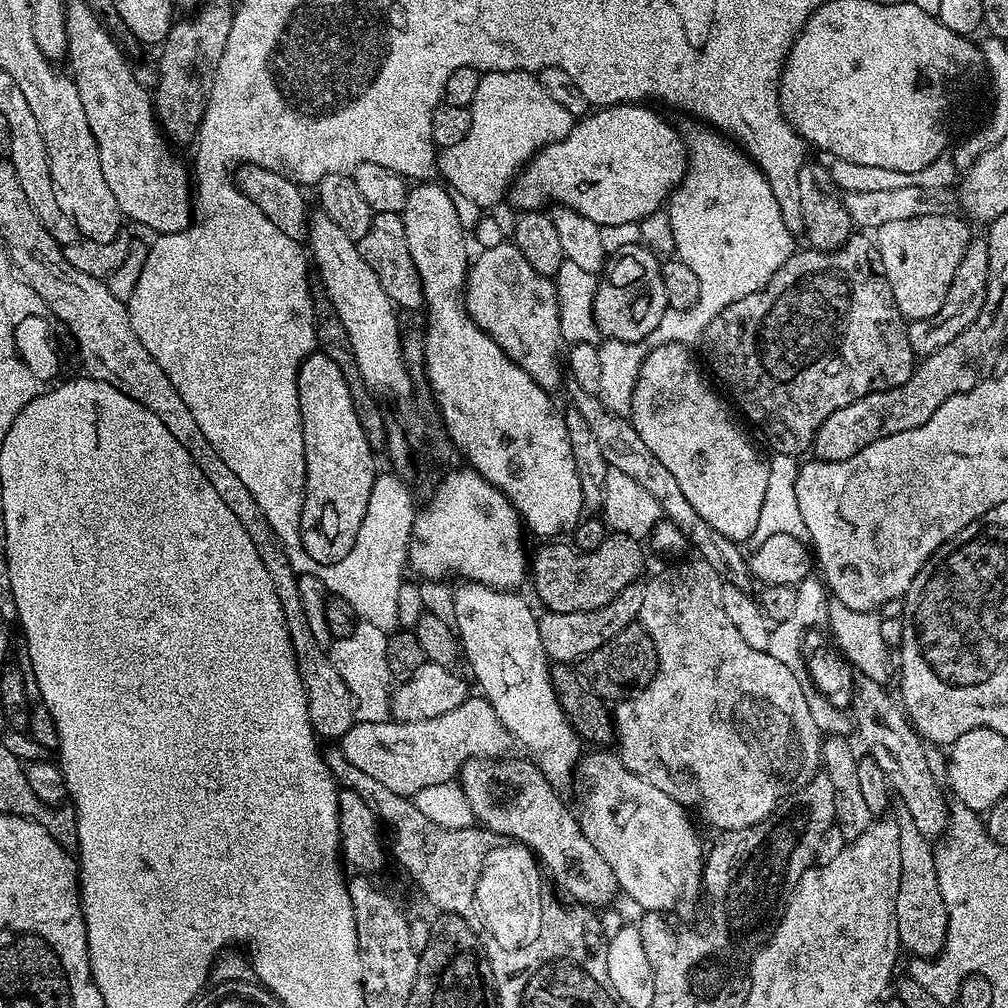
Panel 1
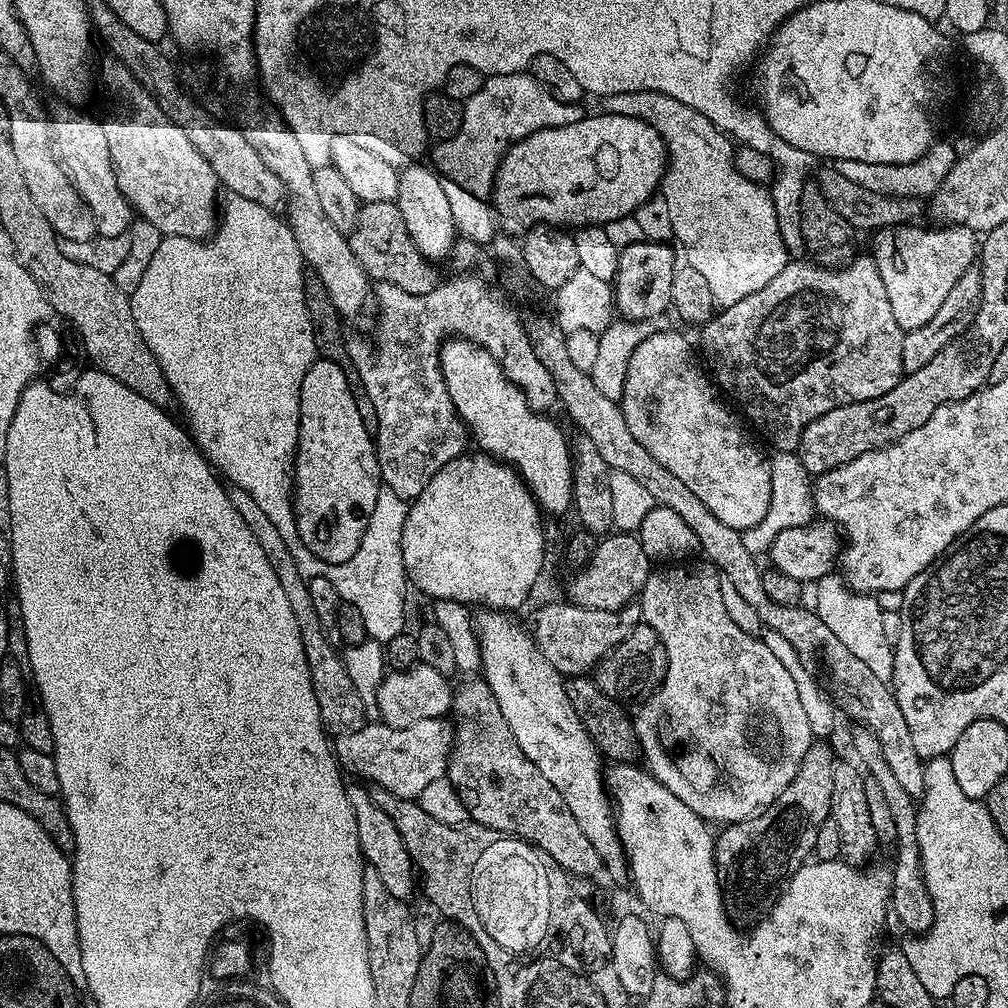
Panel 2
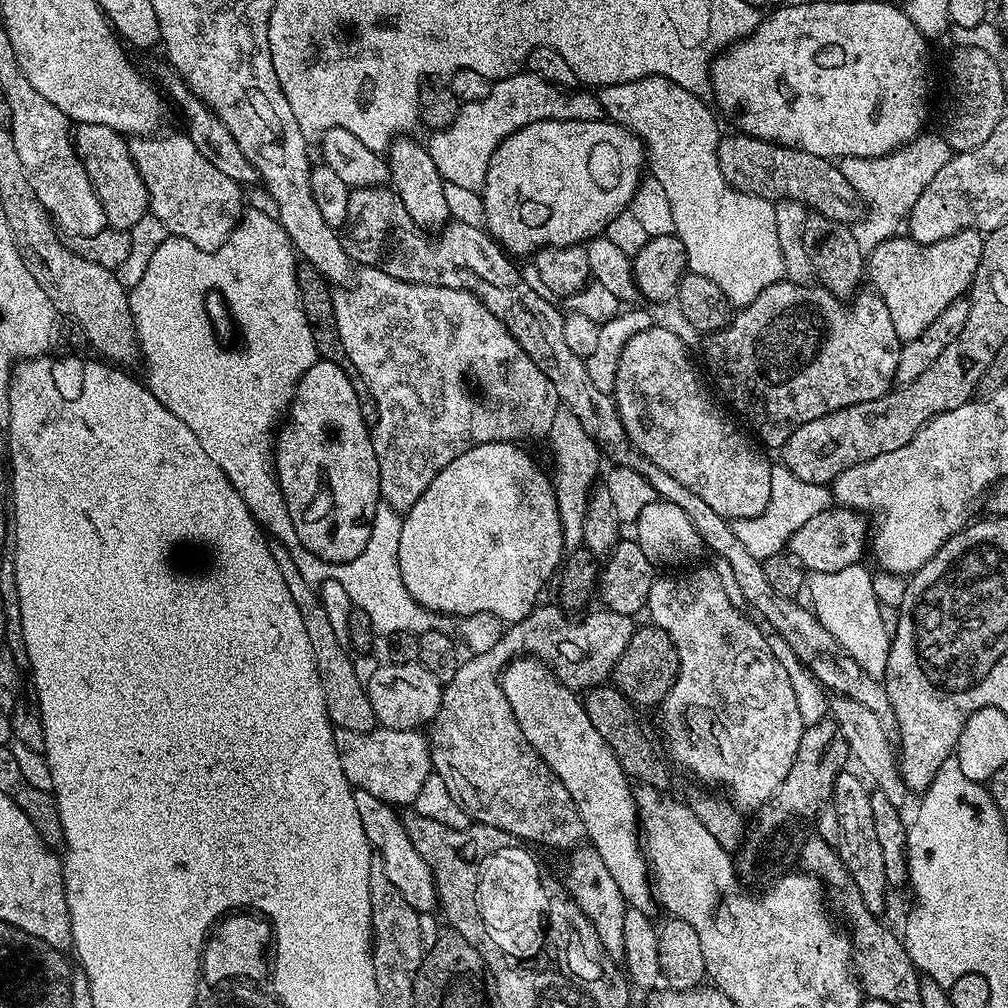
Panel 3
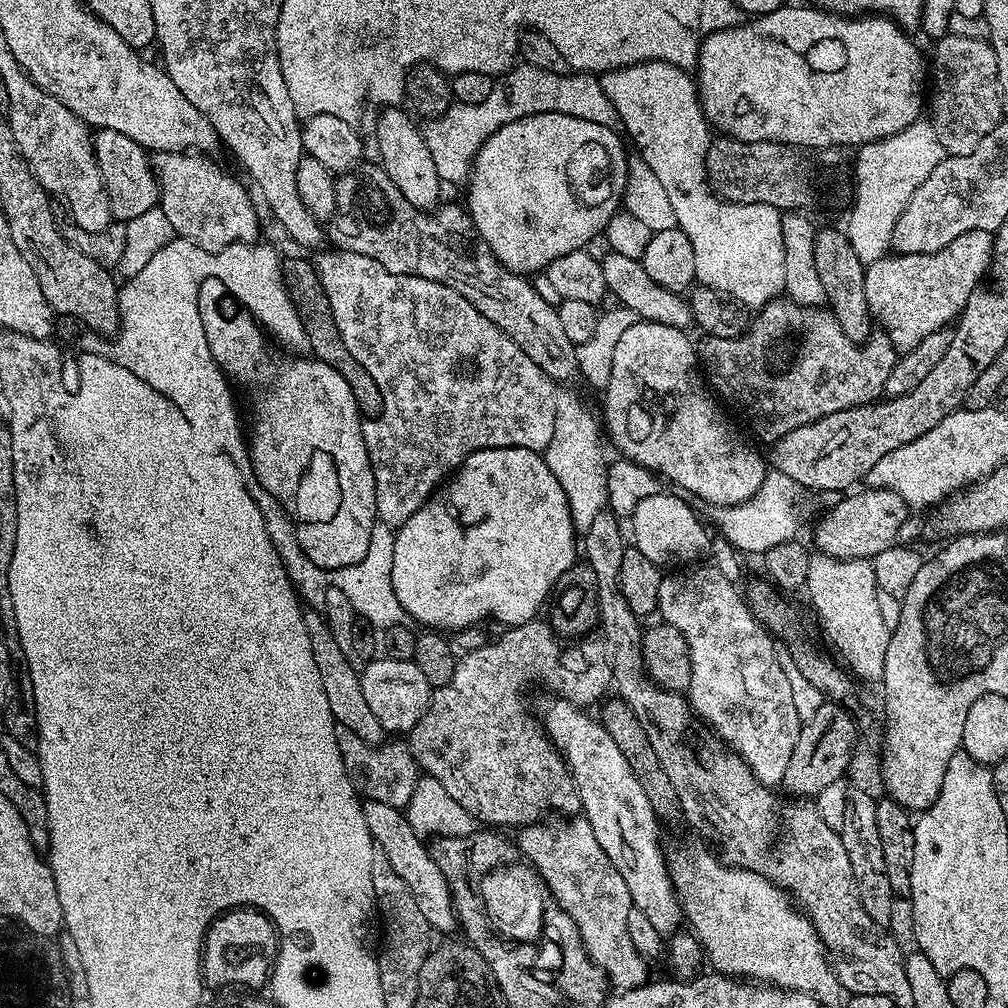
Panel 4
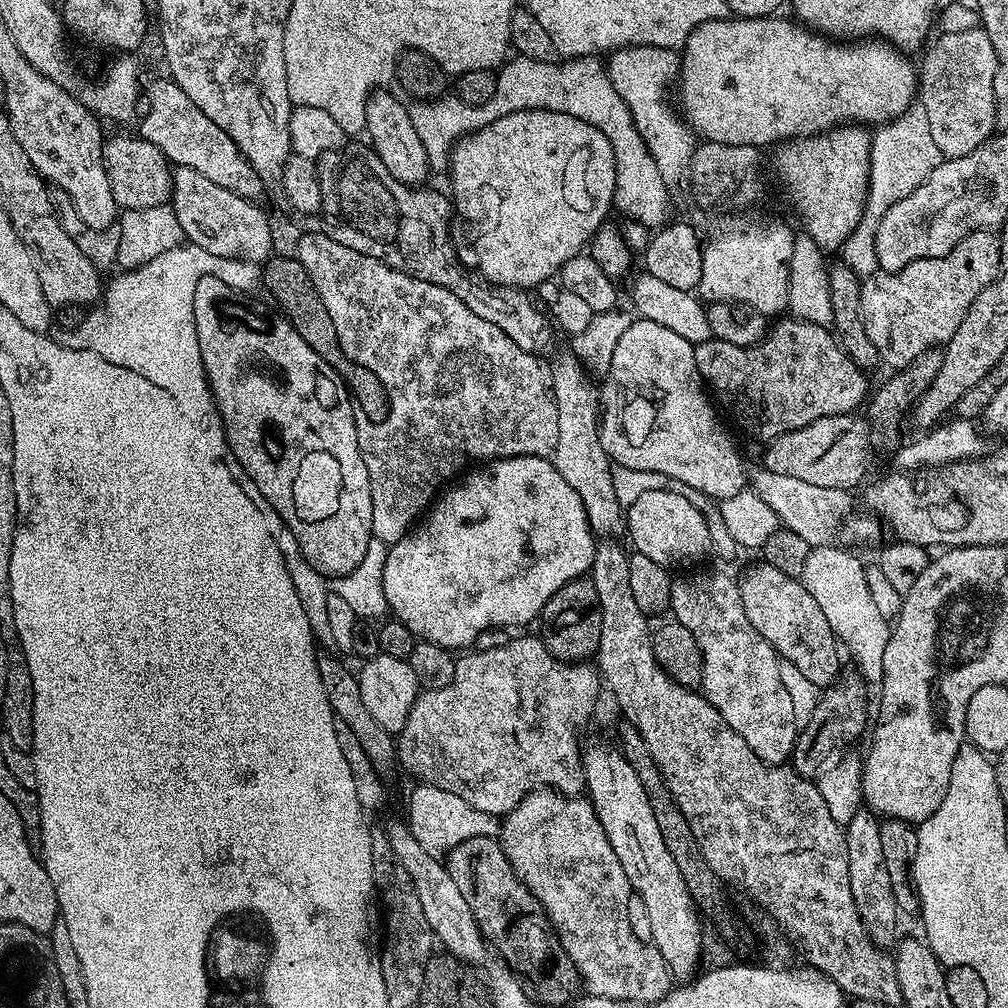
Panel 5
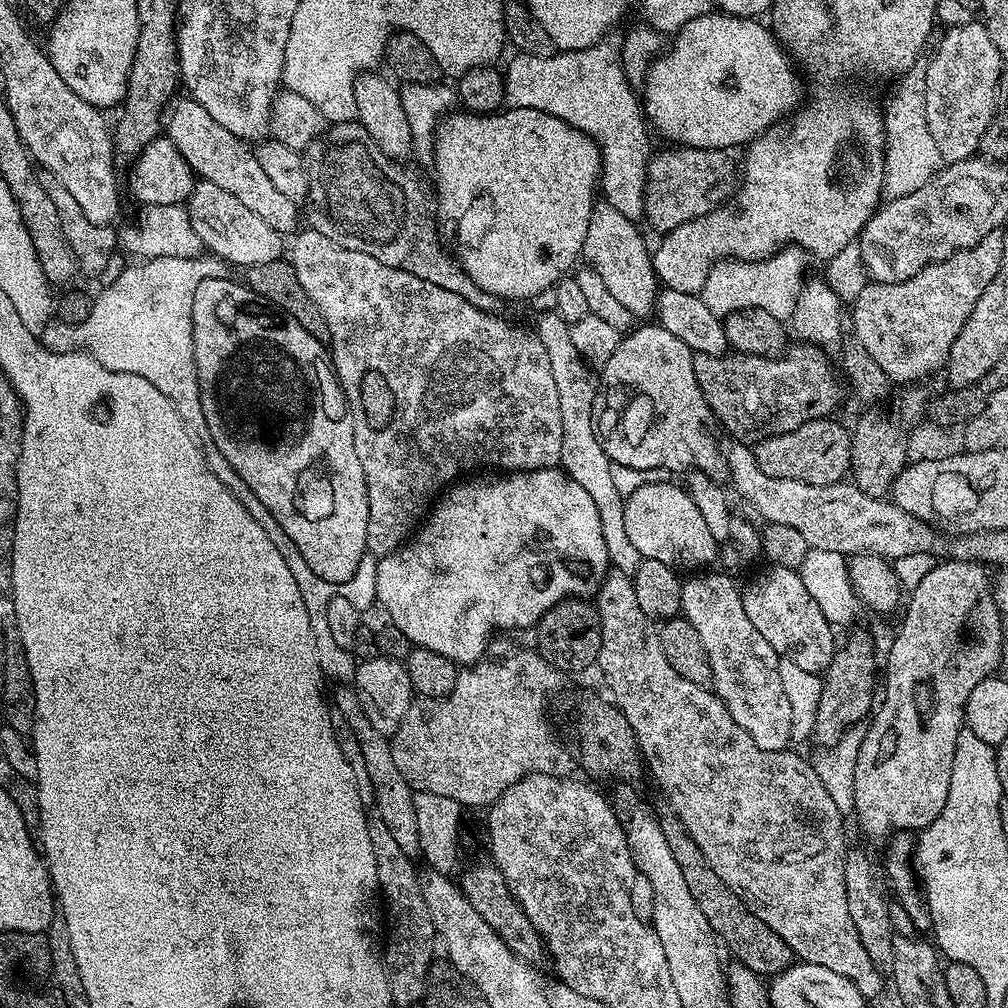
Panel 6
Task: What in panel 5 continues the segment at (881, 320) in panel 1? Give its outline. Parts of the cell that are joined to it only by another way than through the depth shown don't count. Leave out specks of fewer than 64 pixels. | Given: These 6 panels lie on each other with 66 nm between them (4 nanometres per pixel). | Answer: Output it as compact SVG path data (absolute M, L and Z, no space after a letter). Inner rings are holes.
M777 319L771 325L770 334L754 346L734 346L731 342L713 338L694 347L694 362L707 391L715 397L723 411L725 408L740 423L746 435L761 442L778 438L790 430L798 430L810 422L818 422L818 418L855 413L859 409L856 407L865 403L870 392L868 380L864 377L867 376L865 369L847 356L839 340L825 325L787 319Z

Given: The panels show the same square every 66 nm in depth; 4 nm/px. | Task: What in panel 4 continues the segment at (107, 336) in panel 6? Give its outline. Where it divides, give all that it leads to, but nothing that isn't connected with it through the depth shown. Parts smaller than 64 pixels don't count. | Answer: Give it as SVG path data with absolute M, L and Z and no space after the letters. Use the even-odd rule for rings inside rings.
M173 238L152 256L150 262L138 274L125 279L119 285L120 326L114 339L109 340L101 338L97 333L86 332L76 342L80 352L105 356L118 366L138 374L142 382L146 382L148 386L152 386L168 400L174 402L182 410L182 416L190 422L190 426L203 433L207 443L215 451L225 452L231 460L237 462L248 460L246 428L245 425L240 425L240 412L236 409L235 398L232 397L233 389L230 387L230 381L210 354L209 342L206 340L201 314L198 311L198 290L202 282L208 277L222 282L230 295L251 314L256 323L281 349L292 354L300 354L308 347L302 318L284 285L282 256L279 256L270 245L260 243L231 244L221 252L206 252L197 244L190 243L188 239Z

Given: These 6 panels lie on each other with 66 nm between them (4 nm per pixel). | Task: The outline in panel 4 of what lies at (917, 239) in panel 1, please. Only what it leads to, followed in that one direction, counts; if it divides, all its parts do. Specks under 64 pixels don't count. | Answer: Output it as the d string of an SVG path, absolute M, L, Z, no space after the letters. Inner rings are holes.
M970 230L950 246L942 246L942 250L930 254L887 254L880 260L867 265L864 270L866 278L866 302L868 311L875 323L887 334L897 353L903 354L918 346L926 334L945 331L963 312L970 294L980 287L992 266L993 233L986 230Z

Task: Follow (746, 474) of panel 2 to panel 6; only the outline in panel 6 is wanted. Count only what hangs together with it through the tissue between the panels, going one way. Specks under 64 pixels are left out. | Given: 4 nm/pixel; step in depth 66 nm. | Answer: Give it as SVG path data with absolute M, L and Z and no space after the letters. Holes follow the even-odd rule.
M648 323L652 324L645 328L633 327L621 339L618 350L610 354L610 362L599 369L598 392L602 403L595 422L602 450L606 450L613 464L634 466L634 470L664 468L669 474L695 470L709 478L723 477L726 472L724 454L721 445L716 445L715 438L708 433L708 420L711 421L713 415L698 386L698 378L694 378L693 351L682 338L674 338L674 334L659 323Z

